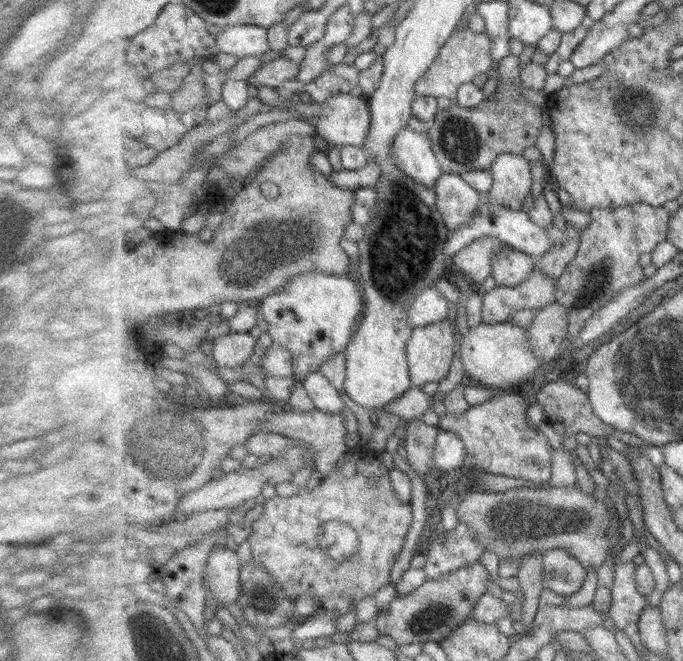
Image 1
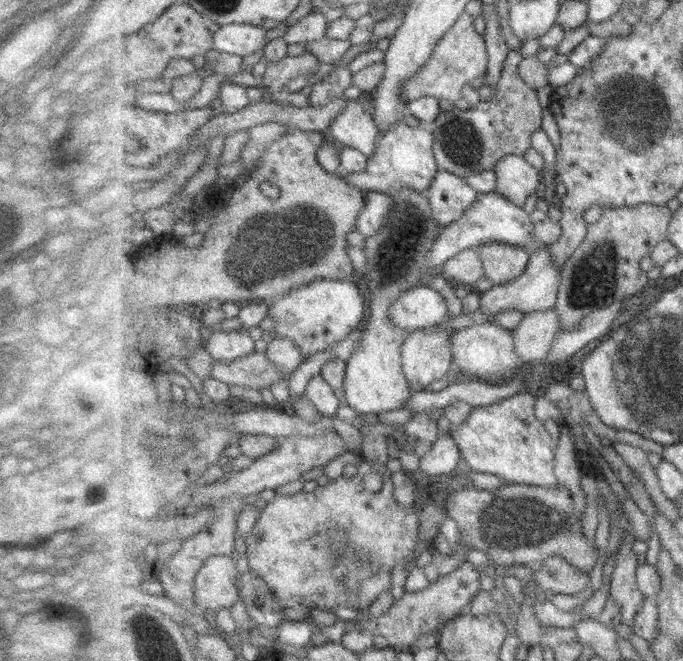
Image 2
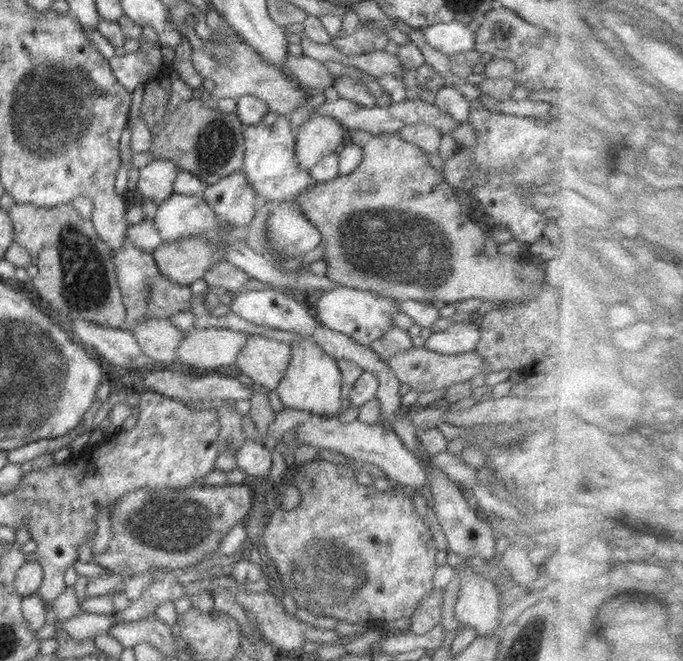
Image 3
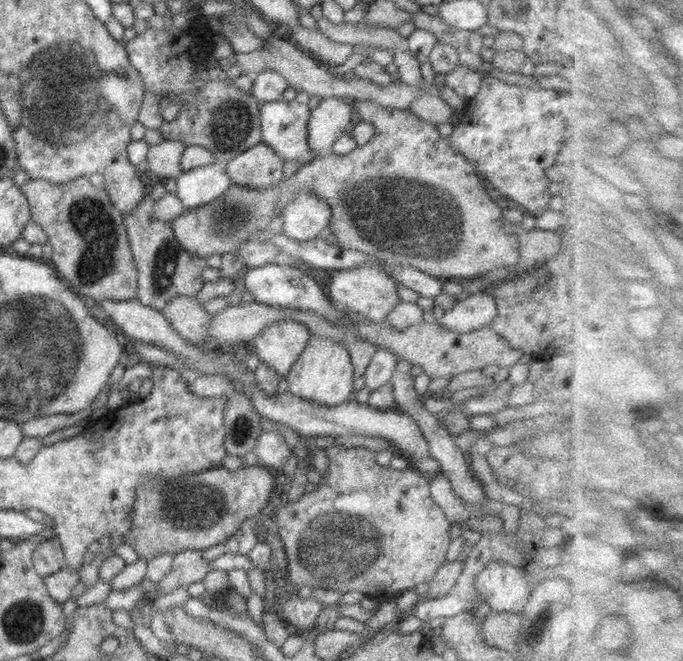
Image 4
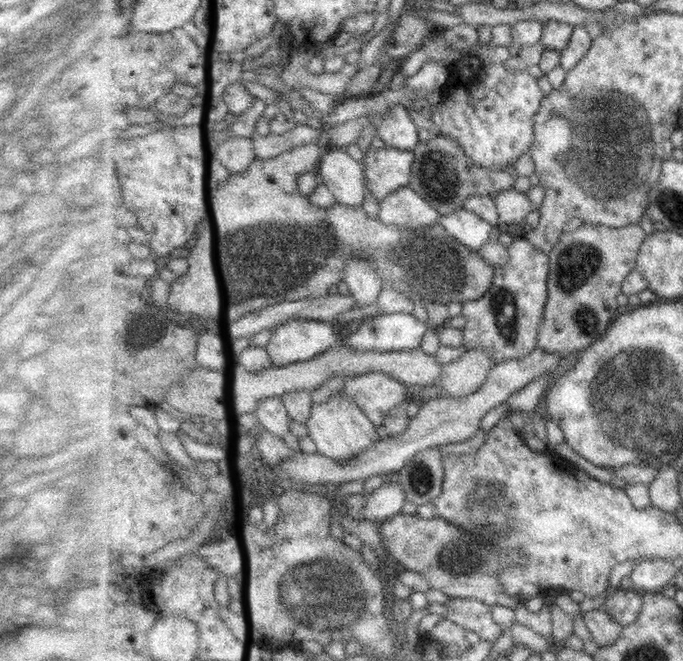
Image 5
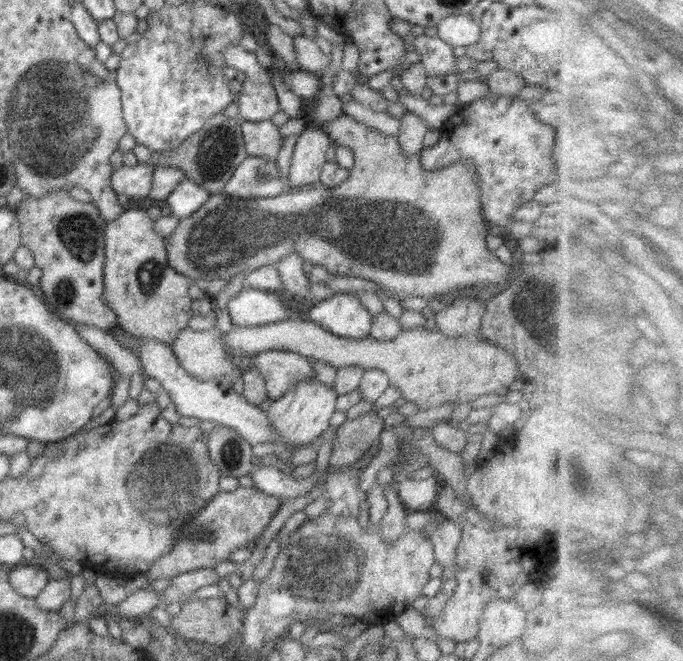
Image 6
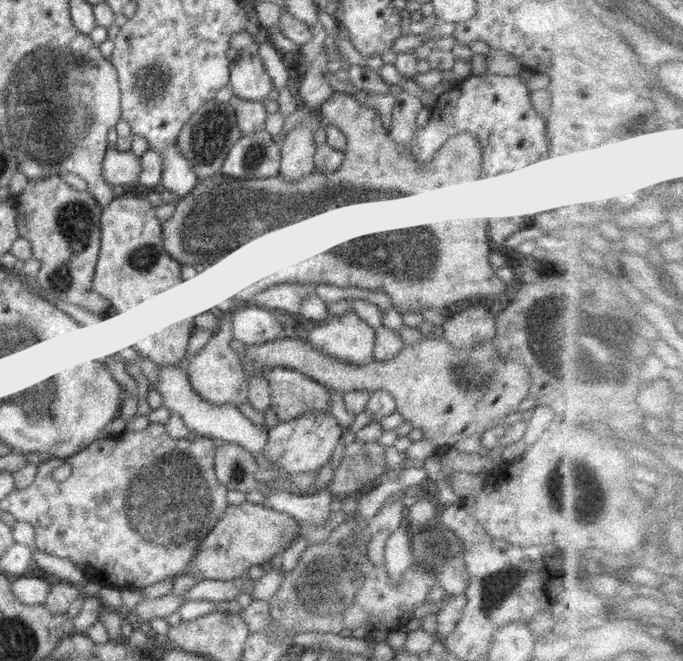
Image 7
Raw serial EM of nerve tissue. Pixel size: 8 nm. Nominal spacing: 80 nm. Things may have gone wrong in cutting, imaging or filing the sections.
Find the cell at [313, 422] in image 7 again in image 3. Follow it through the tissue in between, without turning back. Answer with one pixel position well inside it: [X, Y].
[311, 384]

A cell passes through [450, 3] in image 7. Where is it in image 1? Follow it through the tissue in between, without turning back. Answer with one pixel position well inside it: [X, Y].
[241, 41]

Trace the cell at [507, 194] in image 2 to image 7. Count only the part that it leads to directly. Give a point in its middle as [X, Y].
[118, 168]

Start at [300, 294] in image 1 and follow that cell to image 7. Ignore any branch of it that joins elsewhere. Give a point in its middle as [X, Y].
[344, 338]

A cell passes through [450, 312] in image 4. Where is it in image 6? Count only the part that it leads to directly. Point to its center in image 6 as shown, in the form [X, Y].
[462, 318]

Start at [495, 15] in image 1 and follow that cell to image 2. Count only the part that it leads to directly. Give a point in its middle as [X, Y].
[498, 52]

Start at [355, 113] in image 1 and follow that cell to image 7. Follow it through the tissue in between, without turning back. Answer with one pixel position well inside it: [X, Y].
[297, 150]

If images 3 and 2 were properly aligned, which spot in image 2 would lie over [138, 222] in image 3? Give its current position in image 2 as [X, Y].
[541, 220]

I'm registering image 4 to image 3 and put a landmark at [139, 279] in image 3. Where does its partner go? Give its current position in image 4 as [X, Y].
[155, 254]

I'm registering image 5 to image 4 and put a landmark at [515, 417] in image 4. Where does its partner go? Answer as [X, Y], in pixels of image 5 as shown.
[173, 463]

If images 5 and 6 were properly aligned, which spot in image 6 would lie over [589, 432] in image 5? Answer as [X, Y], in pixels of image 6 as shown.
[67, 405]

